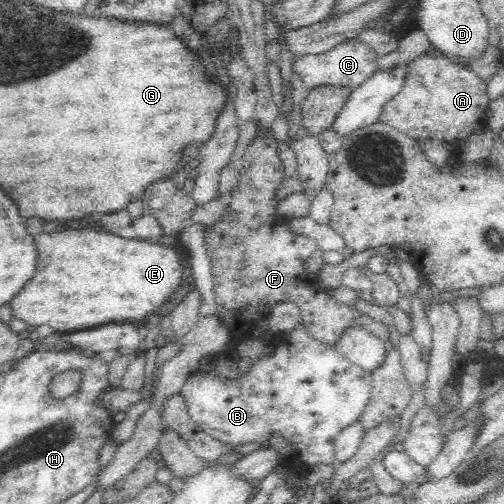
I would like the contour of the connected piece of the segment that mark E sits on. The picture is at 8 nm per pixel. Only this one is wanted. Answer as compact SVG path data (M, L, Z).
M90 228L82 230L62 230L62 232L42 232L34 236L38 248L38 262L34 278L10 300L13 318L23 320L30 326L48 324L58 333L69 333L100 326L106 322L126 322L143 324L152 318L158 306L168 302L181 284L190 275L189 266L184 266L180 253L170 245L150 240L124 238L96 232Z

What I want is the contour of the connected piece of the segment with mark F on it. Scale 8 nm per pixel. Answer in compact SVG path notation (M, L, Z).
M257 128L251 144L244 152L244 164L238 184L226 197L229 214L224 221L204 230L204 247L212 263L216 317L226 325L234 344L247 338L261 319L268 318L275 304L292 301L301 308L303 324L316 340L334 346L342 333L352 325L364 327L383 341L388 339L388 325L370 320L367 314L330 297L329 289L319 284L316 274L304 271L304 262L317 249L313 239L288 230L288 219L276 215L274 192L284 176L278 156L275 132Z

